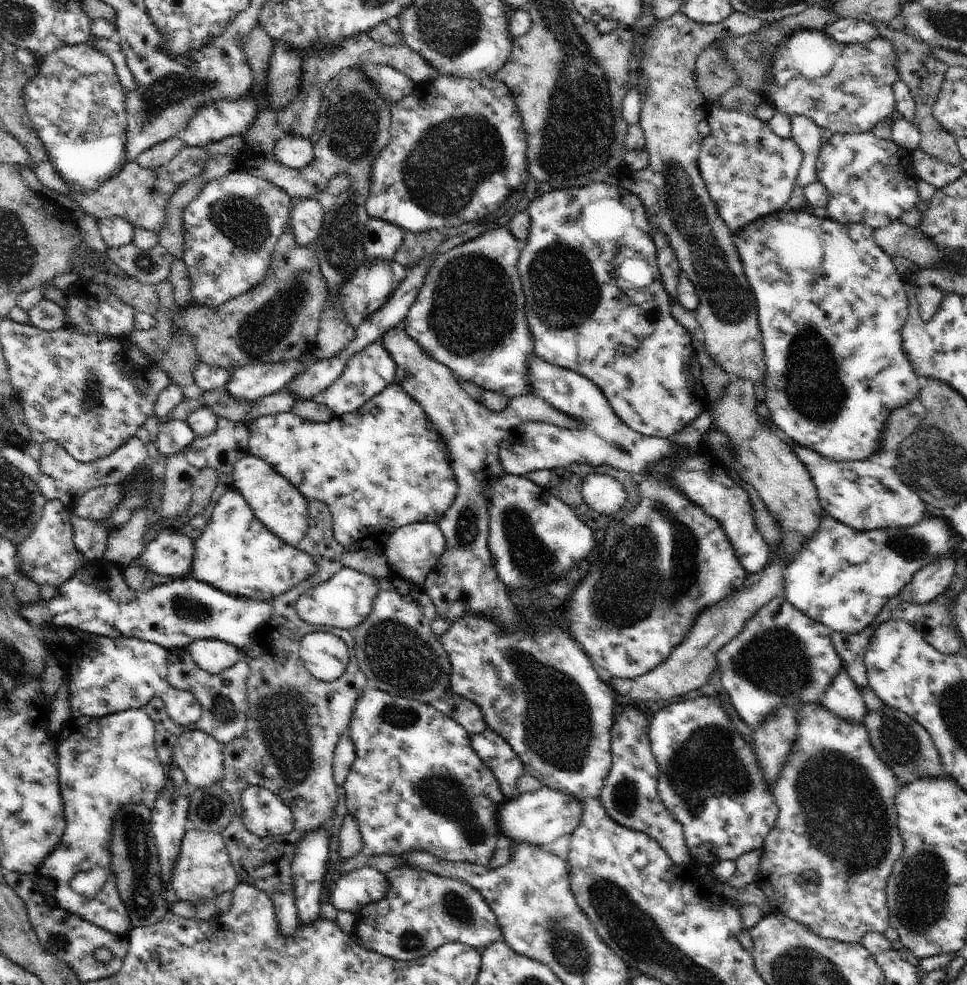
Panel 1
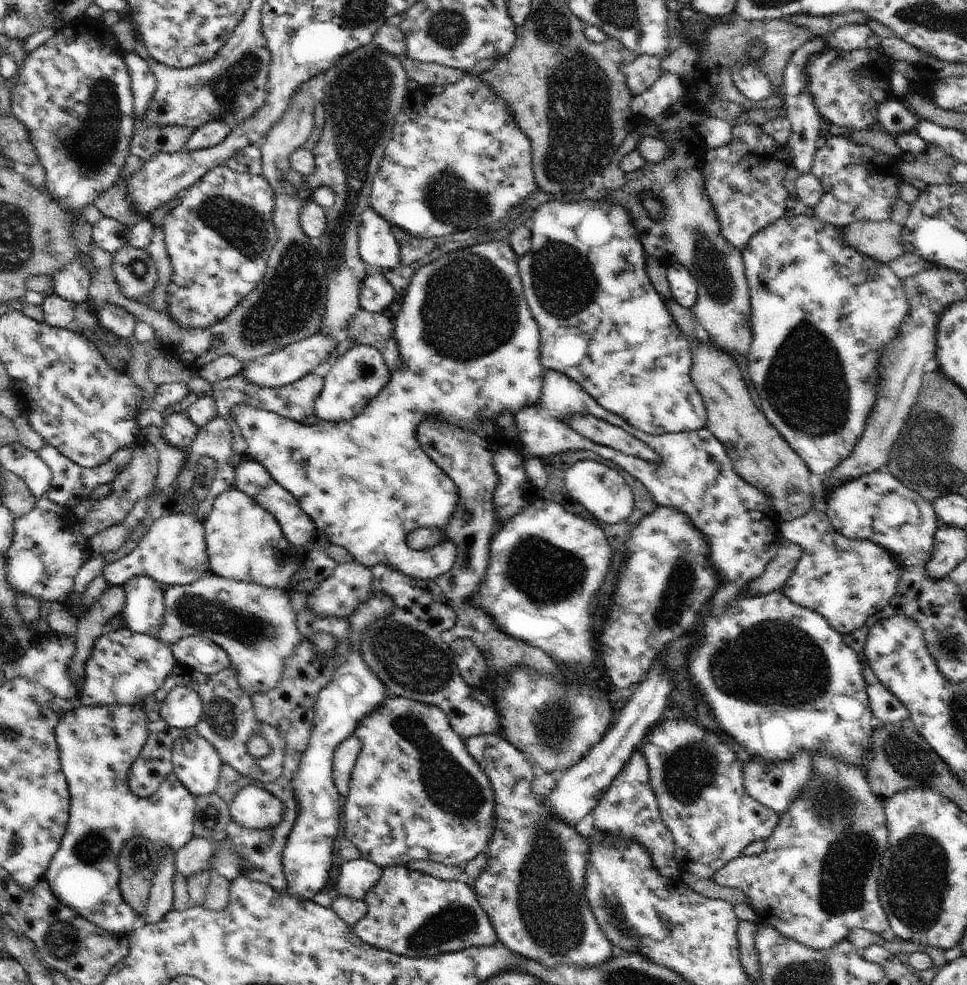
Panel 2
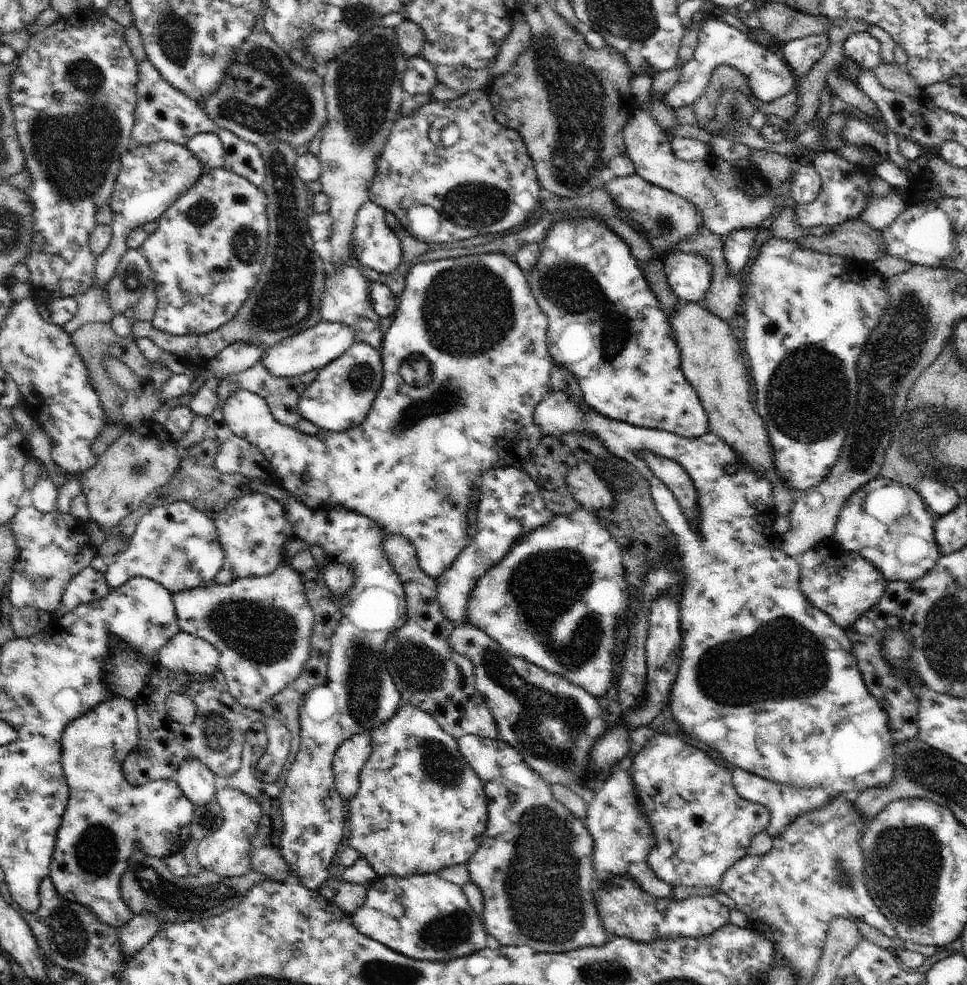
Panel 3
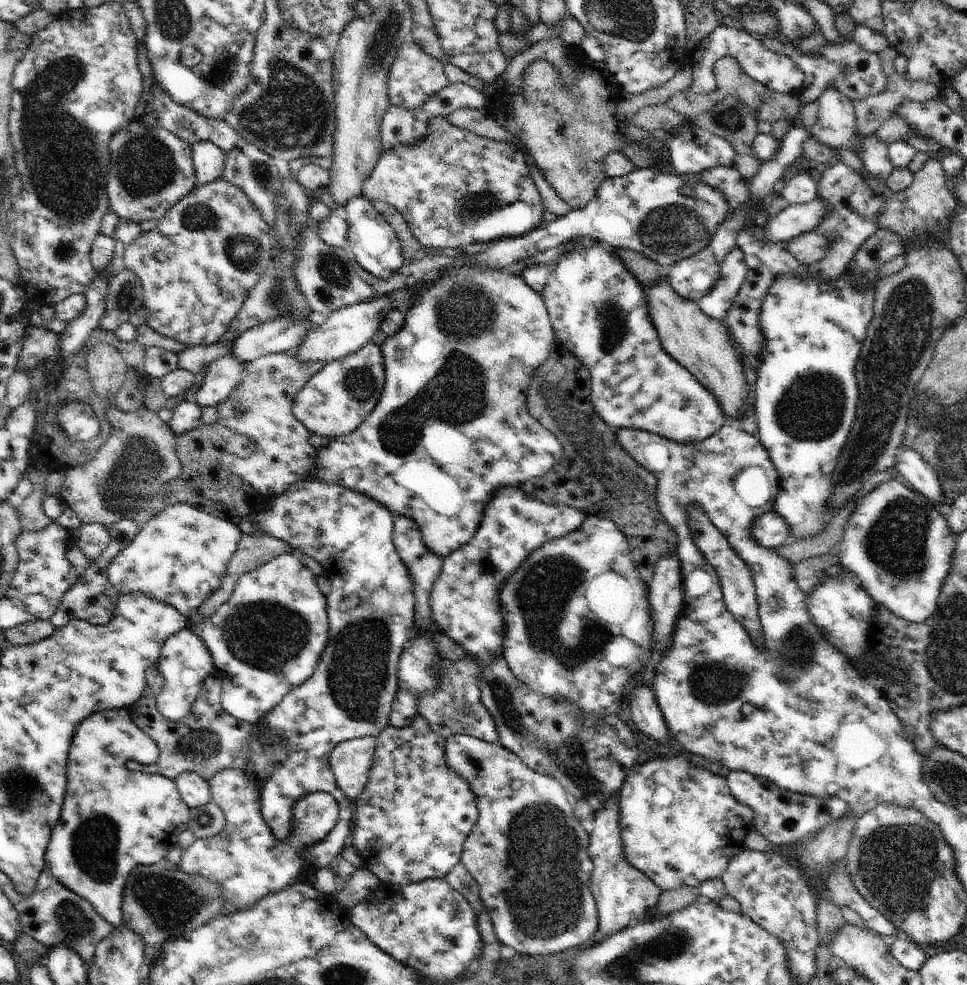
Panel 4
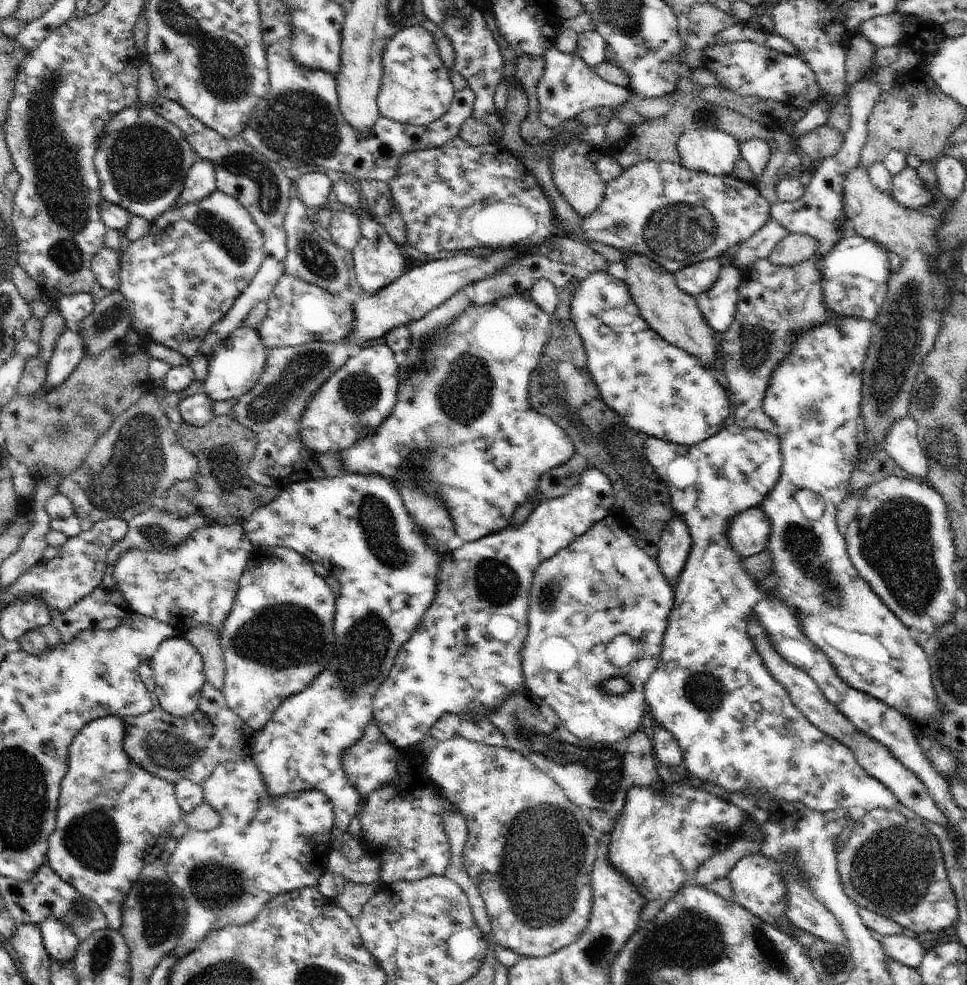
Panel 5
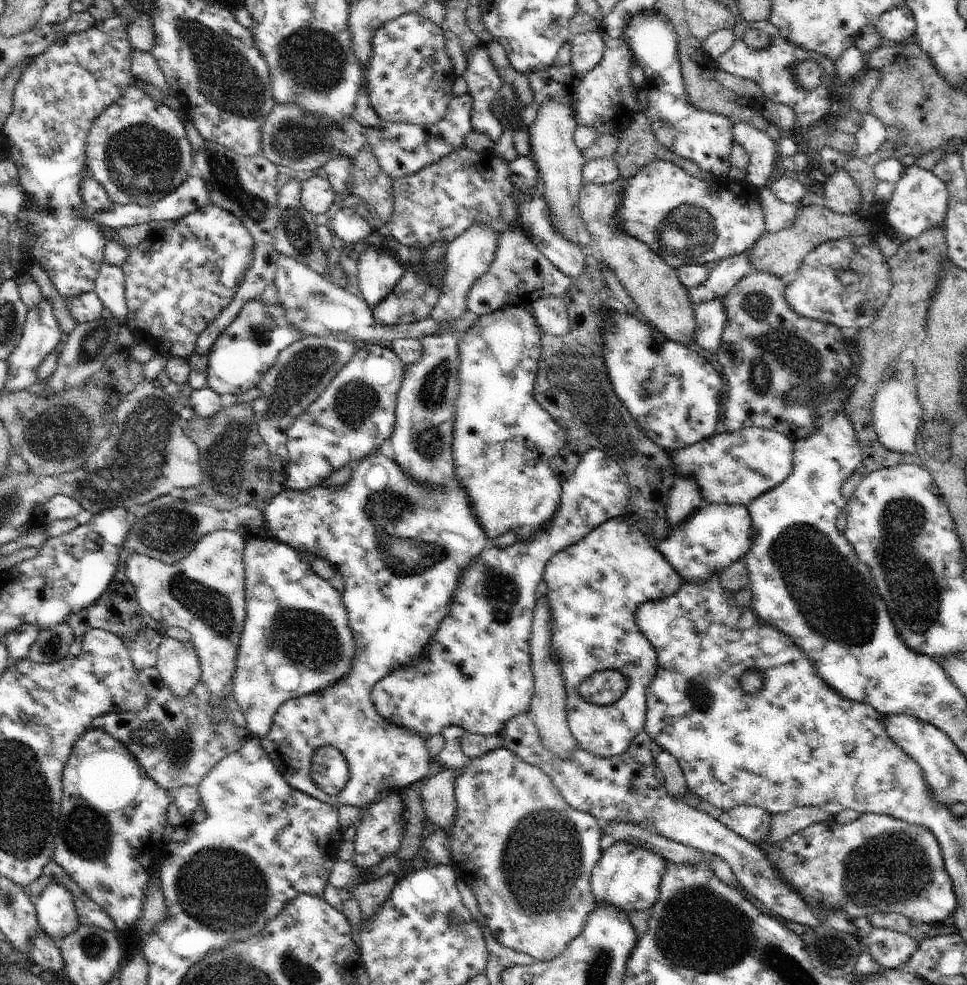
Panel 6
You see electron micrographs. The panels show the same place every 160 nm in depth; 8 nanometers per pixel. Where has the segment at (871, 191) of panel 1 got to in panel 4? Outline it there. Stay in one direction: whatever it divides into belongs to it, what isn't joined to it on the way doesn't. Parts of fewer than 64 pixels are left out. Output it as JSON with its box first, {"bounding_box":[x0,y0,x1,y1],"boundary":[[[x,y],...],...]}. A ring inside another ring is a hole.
{"bounding_box":[762,197,831,243],"boundary":[[[822,197],[813,201],[790,205],[773,219],[765,218],[762,222],[766,232],[765,241],[777,243],[788,242],[791,238],[814,231],[822,224],[822,221],[830,214],[831,206],[825,205]]]}

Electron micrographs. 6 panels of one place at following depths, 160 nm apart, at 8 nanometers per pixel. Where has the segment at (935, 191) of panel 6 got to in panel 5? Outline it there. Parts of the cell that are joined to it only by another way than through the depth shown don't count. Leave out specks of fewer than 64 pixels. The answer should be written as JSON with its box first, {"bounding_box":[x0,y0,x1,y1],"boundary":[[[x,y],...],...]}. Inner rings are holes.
{"bounding_box":[890,166,936,209],"boundary":[[[908,166],[893,176],[890,191],[900,204],[913,209],[936,199],[925,189],[917,169]]]}

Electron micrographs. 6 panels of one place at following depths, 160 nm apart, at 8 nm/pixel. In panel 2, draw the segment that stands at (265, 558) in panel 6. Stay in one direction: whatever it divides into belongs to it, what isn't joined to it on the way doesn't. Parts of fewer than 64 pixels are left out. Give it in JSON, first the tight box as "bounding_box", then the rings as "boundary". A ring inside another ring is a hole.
{"bounding_box":[157,572,303,694],"boundary":[[[210,572],[189,585],[164,589],[164,614],[157,636],[172,646],[179,638],[202,635],[221,646],[230,657],[238,682],[248,694],[274,688],[283,671],[283,662],[293,655],[303,636],[296,626],[288,589],[224,579]]]}

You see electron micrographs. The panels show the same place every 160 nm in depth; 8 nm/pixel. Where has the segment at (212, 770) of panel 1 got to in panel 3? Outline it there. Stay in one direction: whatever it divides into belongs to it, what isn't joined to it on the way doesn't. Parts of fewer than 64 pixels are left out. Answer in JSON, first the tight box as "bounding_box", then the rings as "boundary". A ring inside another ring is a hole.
{"bounding_box":[171,758,216,806],"boundary":[[[185,758],[171,778],[196,806],[215,800],[216,775],[198,758]]]}

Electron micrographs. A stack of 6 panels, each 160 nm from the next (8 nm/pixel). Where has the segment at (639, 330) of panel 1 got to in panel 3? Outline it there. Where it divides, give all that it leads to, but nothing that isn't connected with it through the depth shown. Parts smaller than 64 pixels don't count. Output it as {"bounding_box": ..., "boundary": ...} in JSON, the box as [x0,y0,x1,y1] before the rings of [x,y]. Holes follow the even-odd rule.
{"bounding_box":[526,217,708,437],"boundary":[[[594,217],[575,219],[560,219],[554,221],[546,231],[546,236],[541,242],[538,262],[526,274],[532,294],[548,319],[549,327],[546,331],[547,349],[552,362],[566,369],[580,385],[583,392],[583,399],[596,412],[608,418],[630,423],[631,425],[645,429],[656,429],[679,434],[683,437],[699,437],[708,430],[708,418],[706,412],[698,400],[698,393],[694,392],[694,387],[684,380],[684,374],[680,368],[681,354],[677,345],[674,329],[669,323],[669,315],[663,310],[660,302],[656,298],[654,291],[650,288],[644,276],[642,263],[633,255],[630,245],[612,227],[605,222],[598,222]]]}

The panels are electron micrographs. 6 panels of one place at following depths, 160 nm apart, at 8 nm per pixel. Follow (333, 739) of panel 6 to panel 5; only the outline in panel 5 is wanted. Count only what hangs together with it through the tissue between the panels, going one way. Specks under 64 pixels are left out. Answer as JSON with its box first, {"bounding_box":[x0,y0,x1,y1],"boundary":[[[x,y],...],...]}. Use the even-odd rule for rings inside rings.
{"bounding_box":[243,473,441,842],"boundary":[[[346,473],[337,474],[335,477],[314,478],[314,480],[296,481],[289,484],[280,494],[271,500],[265,507],[255,510],[249,520],[243,524],[246,536],[255,548],[270,547],[288,547],[305,556],[308,560],[322,564],[329,574],[338,579],[340,584],[340,597],[336,599],[336,610],[334,617],[334,634],[335,634],[335,652],[337,659],[330,664],[322,672],[318,673],[312,684],[305,688],[297,695],[292,695],[272,713],[270,720],[255,732],[255,741],[253,750],[253,761],[262,773],[262,778],[267,786],[268,794],[271,797],[283,797],[289,793],[303,793],[304,791],[322,791],[333,804],[335,812],[334,826],[331,830],[331,842],[342,837],[342,834],[352,827],[356,826],[356,818],[360,812],[363,802],[361,794],[348,782],[341,765],[341,756],[344,751],[352,746],[352,743],[360,740],[365,735],[365,730],[369,724],[373,722],[373,700],[377,688],[383,684],[388,676],[392,665],[395,663],[396,655],[399,654],[399,648],[406,642],[415,630],[418,628],[422,615],[426,609],[431,606],[436,594],[437,572],[440,568],[441,558],[435,548],[435,541],[429,537],[422,537],[419,527],[414,524],[413,518],[410,518],[409,512],[404,506],[401,494],[398,488],[389,480],[381,476],[364,476],[359,474],[348,475]]]}

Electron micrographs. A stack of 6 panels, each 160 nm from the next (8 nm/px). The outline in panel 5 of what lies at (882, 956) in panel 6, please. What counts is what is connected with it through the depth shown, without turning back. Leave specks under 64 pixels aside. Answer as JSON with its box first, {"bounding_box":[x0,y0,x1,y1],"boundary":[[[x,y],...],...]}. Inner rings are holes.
{"bounding_box":[881,933,927,969],"boundary":[[[903,933],[883,936],[881,945],[886,956],[892,957],[913,969],[919,967],[927,953],[917,939],[908,937]]]}

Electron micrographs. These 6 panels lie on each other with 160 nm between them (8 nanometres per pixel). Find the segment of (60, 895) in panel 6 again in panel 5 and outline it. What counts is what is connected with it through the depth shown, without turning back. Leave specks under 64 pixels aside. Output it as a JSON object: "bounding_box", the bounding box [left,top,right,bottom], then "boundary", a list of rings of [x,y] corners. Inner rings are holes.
{"bounding_box":[40,918,79,966],"boundary":[[[46,918],[40,924],[43,945],[54,963],[72,966],[79,940],[70,927],[55,918]]]}

